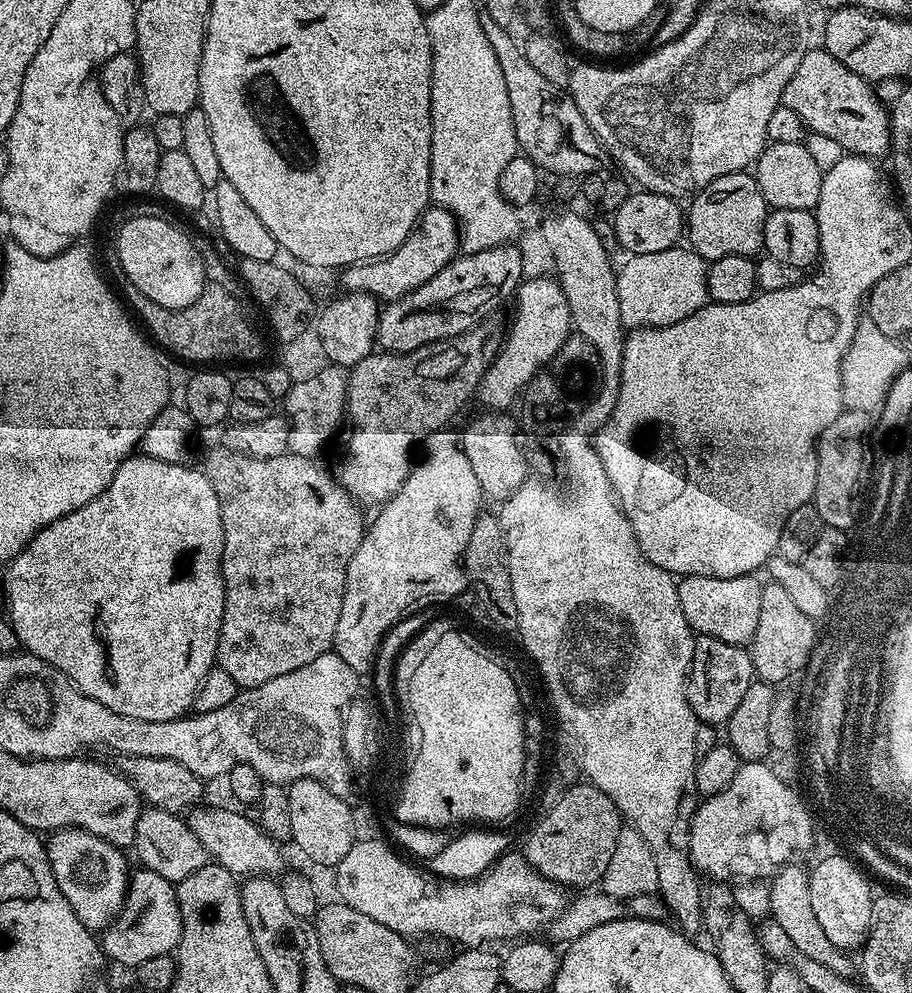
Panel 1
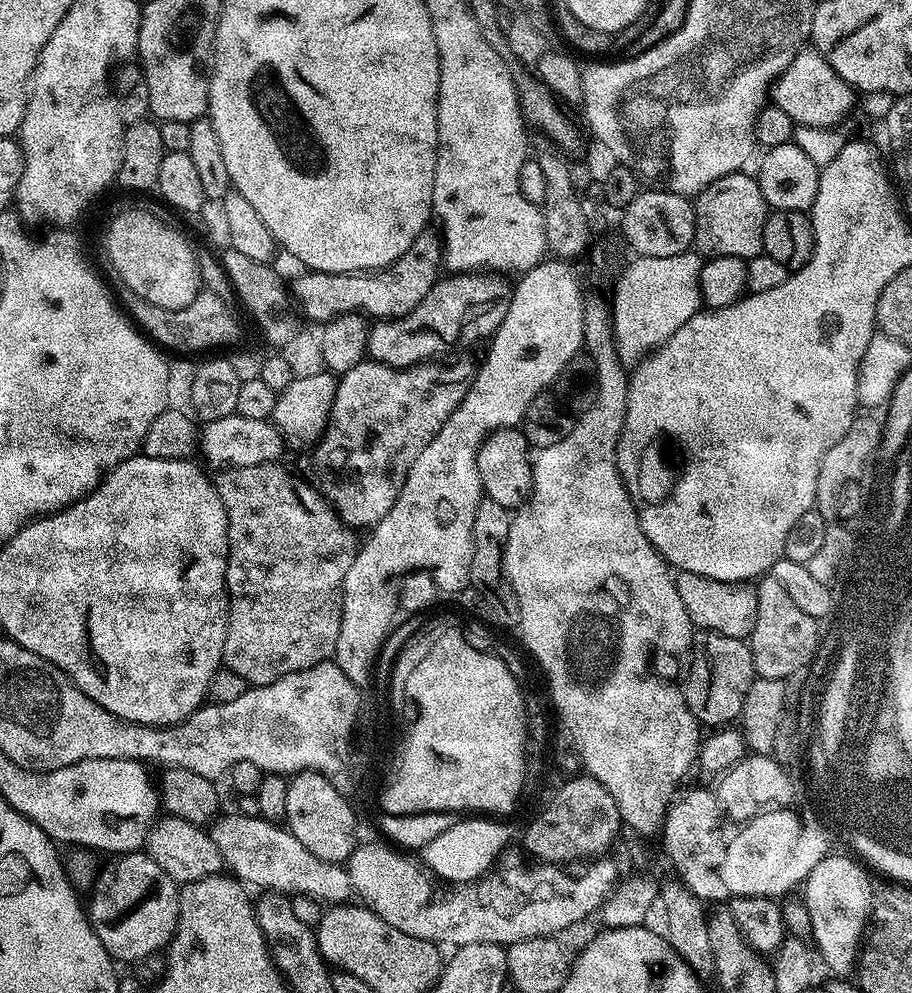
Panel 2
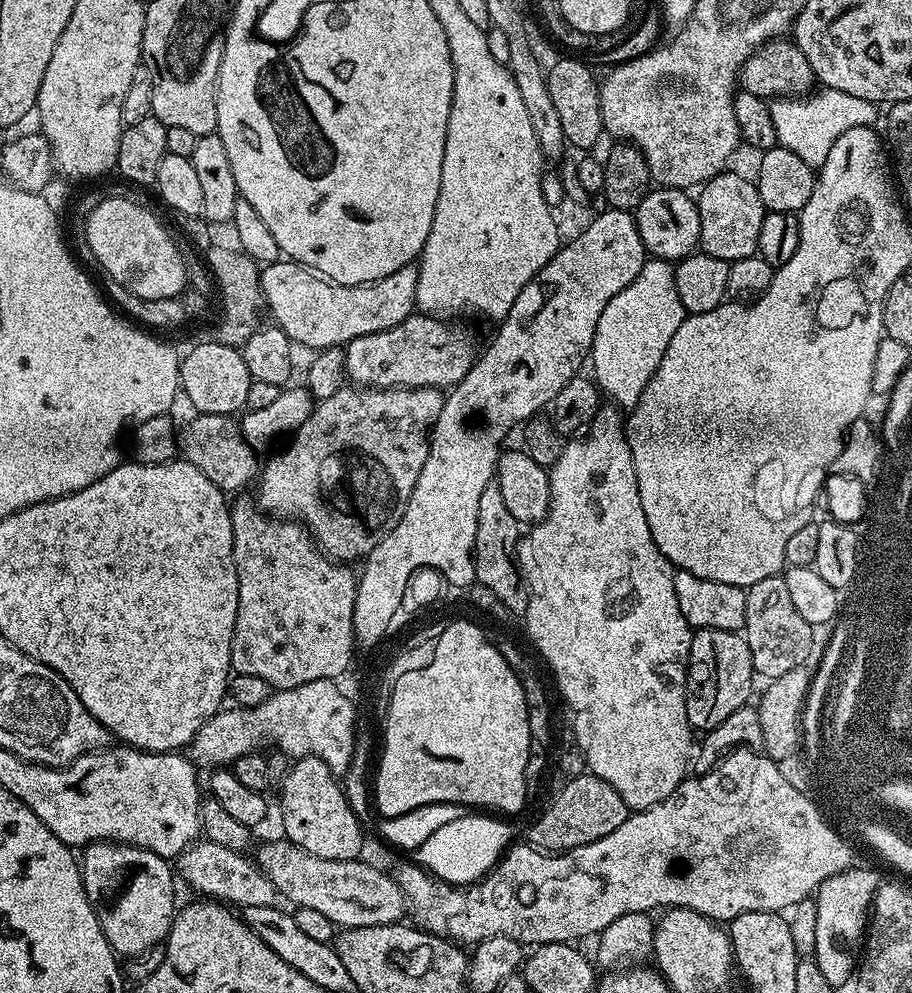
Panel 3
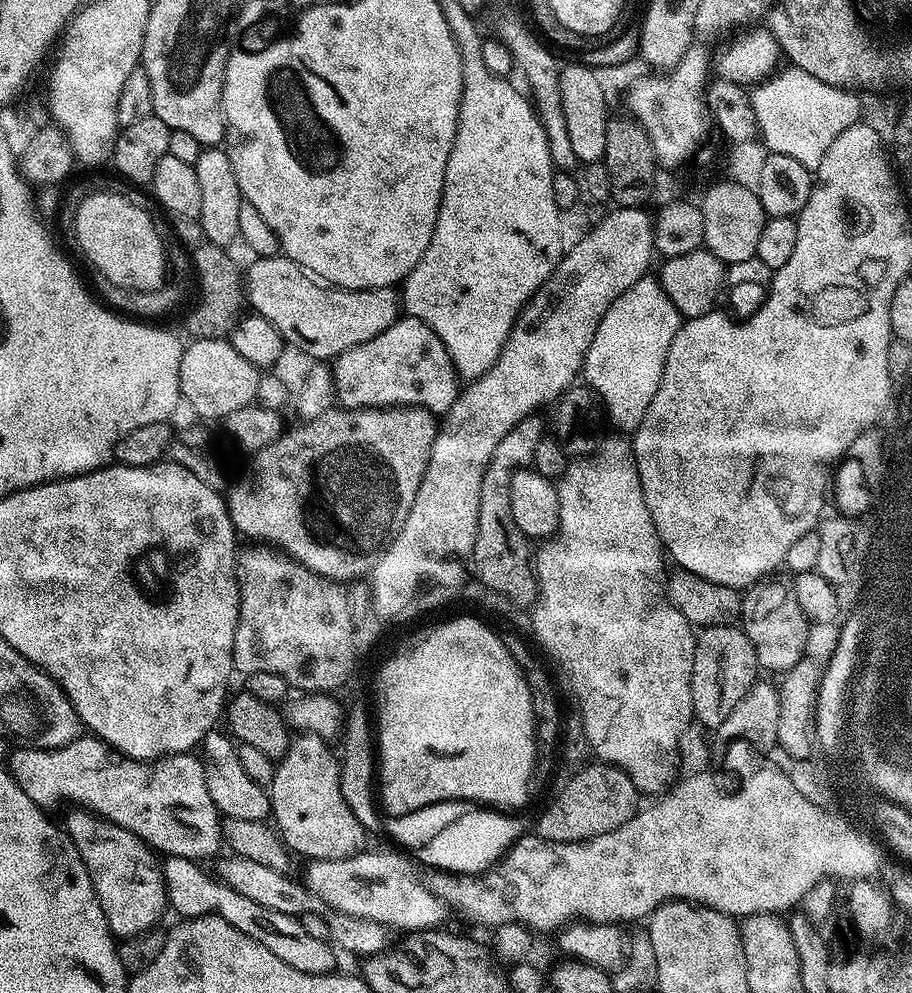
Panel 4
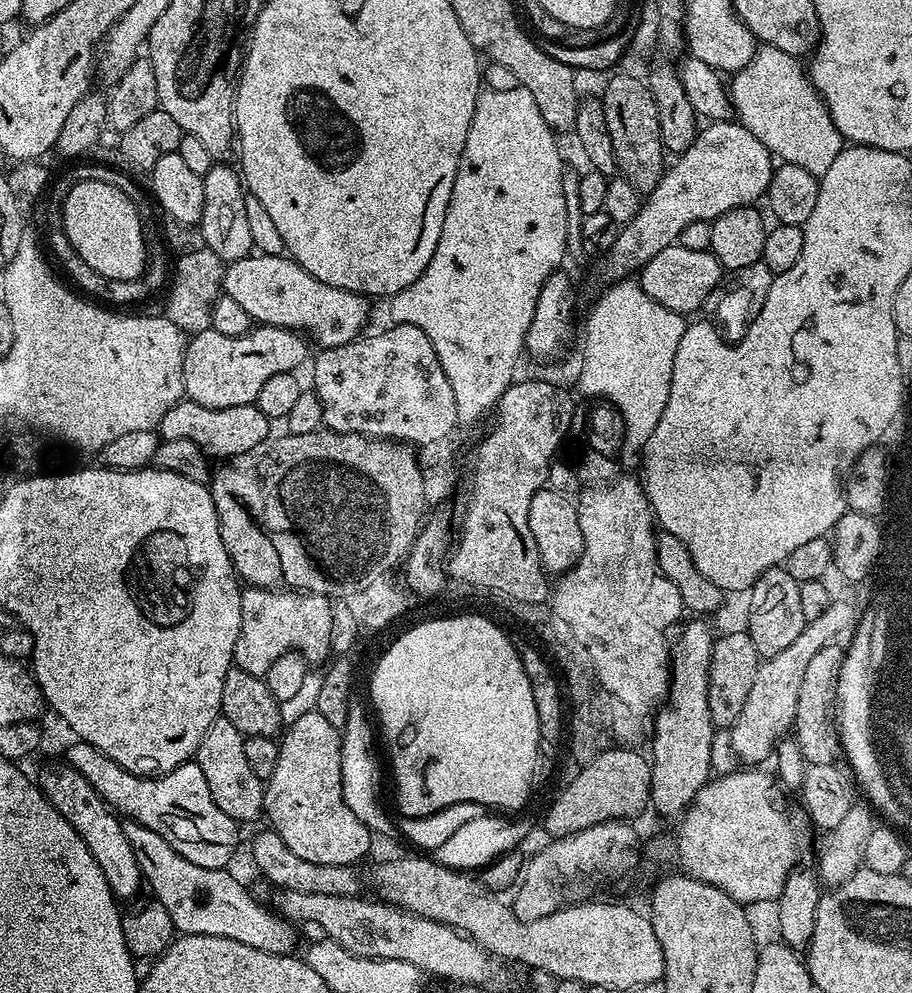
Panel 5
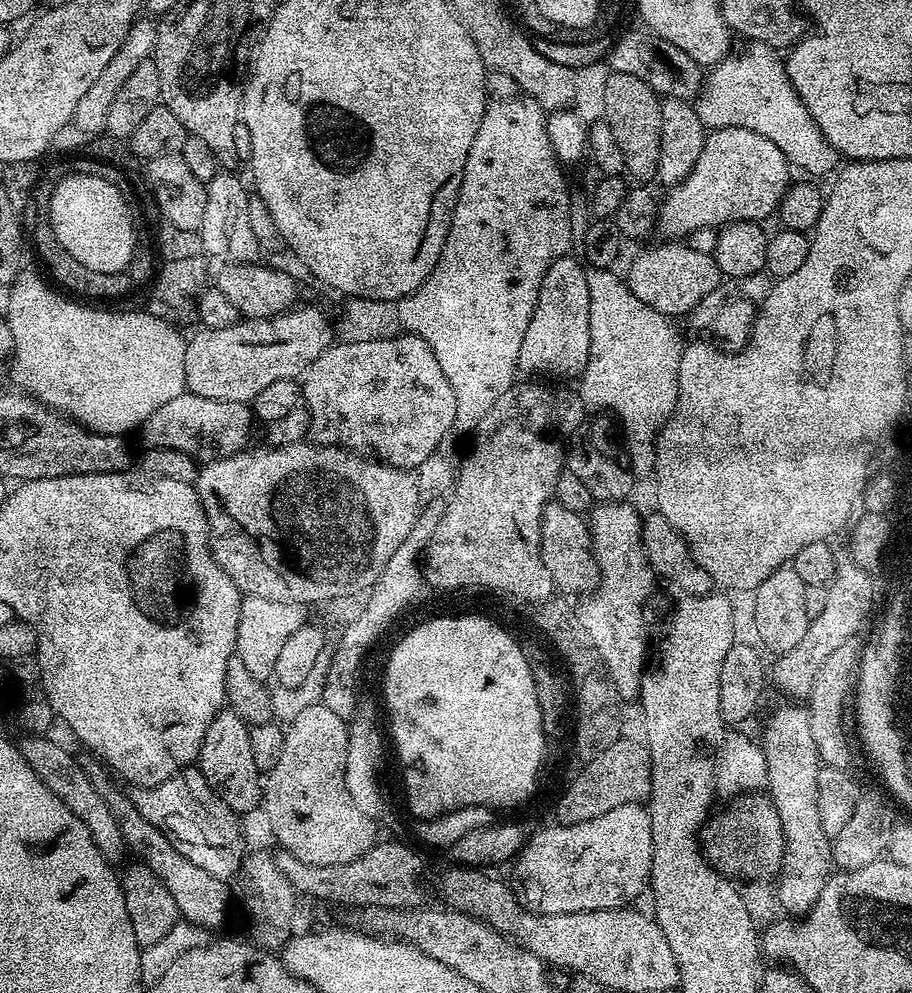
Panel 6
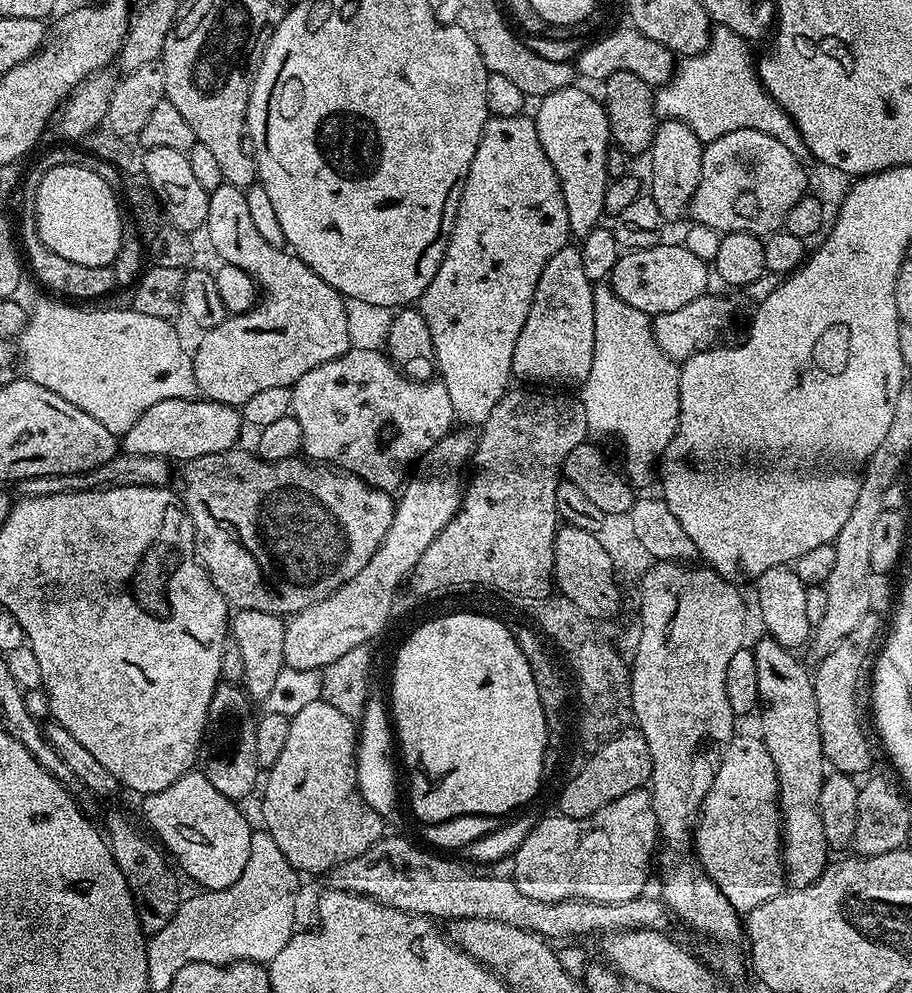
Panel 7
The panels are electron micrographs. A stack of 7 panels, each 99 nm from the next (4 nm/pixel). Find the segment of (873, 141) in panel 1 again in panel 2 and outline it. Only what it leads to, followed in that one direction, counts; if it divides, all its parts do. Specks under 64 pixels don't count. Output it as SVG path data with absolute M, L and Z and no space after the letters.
M805 46L774 83L774 102L790 114L793 125L801 128L835 129L836 123L851 110L852 96L853 88L838 78L826 58L811 46Z

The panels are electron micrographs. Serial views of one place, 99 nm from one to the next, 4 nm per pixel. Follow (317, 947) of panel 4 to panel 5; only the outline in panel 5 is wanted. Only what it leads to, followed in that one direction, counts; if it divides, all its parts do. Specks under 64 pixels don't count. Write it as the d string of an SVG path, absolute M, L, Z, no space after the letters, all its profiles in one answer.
M125 819L123 826L126 842L130 842L134 850L143 883L147 887L149 884L154 899L166 906L166 914L170 914L170 922L177 933L234 938L234 942L246 942L246 946L254 946L254 950L266 950L275 956L290 956L297 951L297 929L271 907L263 908L231 876L231 871L186 862L178 850L168 845L162 834L154 834L154 830L136 820Z

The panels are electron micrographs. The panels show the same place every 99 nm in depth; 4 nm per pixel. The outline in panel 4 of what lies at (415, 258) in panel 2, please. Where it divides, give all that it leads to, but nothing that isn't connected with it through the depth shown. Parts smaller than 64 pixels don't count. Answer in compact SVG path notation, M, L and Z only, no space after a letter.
M281 254L279 256L262 256L262 257L253 259L251 262L253 264L249 266L248 272L247 272L247 268L246 268L246 275L243 277L243 280L242 280L242 288L243 288L243 291L246 293L247 303L249 305L252 303L251 311L253 313L255 313L255 315L261 316L262 318L266 318L267 320L269 320L269 322L272 323L272 325L274 325L274 327L276 329L279 330L280 337L284 339L285 345L288 345L288 346L292 347L292 344L293 344L293 346L296 347L298 351L305 352L305 354L308 355L308 356L313 356L311 358L313 361L316 361L316 362L332 362L332 361L335 361L336 357L343 354L343 352L345 352L346 350L350 350L351 348L353 348L354 346L358 346L362 342L370 342L370 338L378 338L378 334L382 334L382 330L386 330L388 327L391 326L391 324L393 322L395 322L395 320L400 319L400 317L402 315L402 300L401 300L401 297L398 295L397 289L395 287L390 287L390 288L363 288L362 290L354 290L353 292L351 292L351 290L349 290L348 288L334 288L334 287L331 287L331 286L325 286L323 283L321 283L321 281L317 280L316 277L312 275L312 273L304 271L304 268L302 266L298 266L297 264L295 264L295 262L293 260L289 260L288 257L283 255L283 254Z

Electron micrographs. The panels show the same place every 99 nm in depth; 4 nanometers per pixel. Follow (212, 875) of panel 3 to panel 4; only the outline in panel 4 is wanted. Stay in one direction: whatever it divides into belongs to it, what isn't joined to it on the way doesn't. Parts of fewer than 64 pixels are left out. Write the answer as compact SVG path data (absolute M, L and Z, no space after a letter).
M232 856L221 866L218 871L219 879L230 885L238 894L258 902L258 906L266 906L266 910L278 910L278 914L290 914L297 918L306 914L318 914L324 917L328 927L328 940L341 953L349 952L352 956L367 958L369 956L379 956L383 952L389 951L388 936L389 929L378 922L370 922L370 918L356 918L354 914L344 914L333 910L326 911L326 905L322 898L315 896L309 890L307 883L291 880L291 875L270 870L266 866L261 866L259 862L243 860L240 856Z

